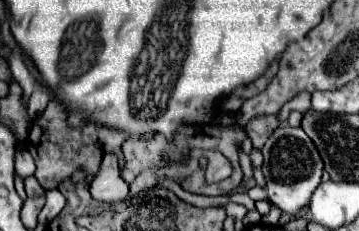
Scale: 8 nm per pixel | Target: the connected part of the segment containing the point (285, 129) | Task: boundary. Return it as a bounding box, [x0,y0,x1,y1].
[249,126,323,214]

